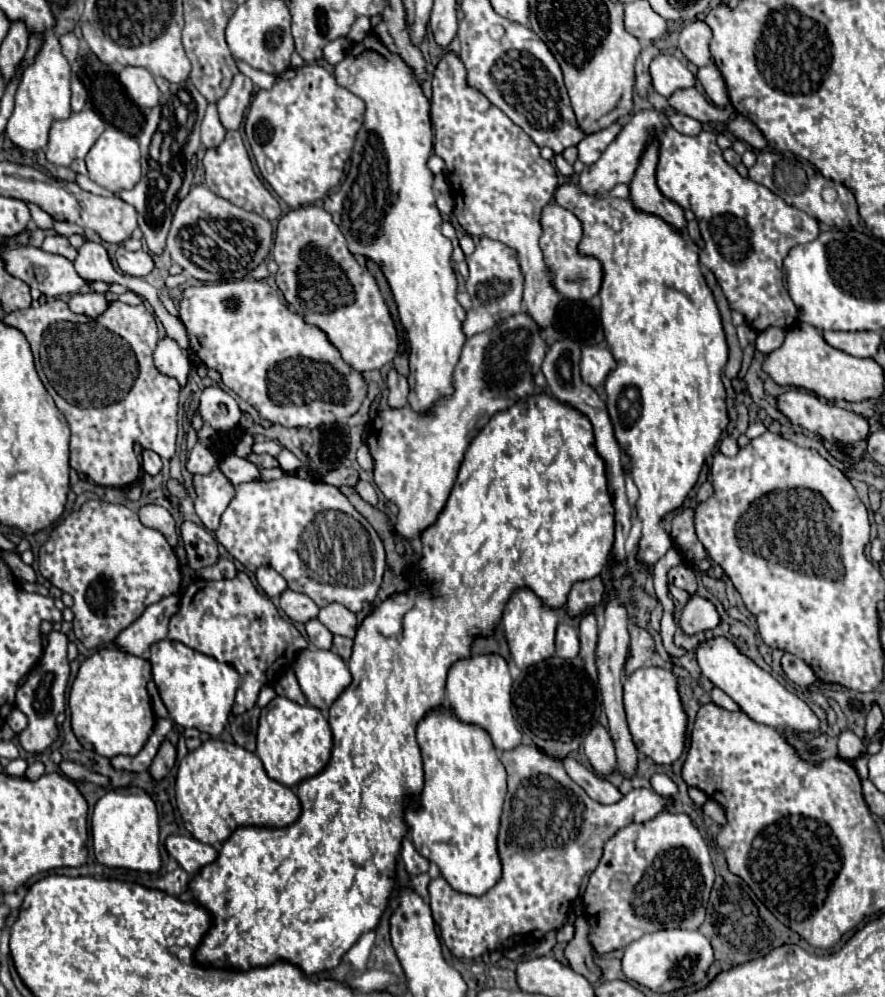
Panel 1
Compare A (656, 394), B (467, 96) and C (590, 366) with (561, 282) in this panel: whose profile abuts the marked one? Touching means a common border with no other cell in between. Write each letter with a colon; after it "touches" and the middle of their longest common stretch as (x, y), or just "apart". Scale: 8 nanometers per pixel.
A: touches (581, 240)
B: touches (542, 253)
C: apart

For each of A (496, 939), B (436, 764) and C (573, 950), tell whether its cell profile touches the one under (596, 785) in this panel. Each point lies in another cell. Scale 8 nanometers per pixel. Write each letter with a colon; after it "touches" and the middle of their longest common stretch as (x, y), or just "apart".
A: touches (584, 789)
B: apart
C: apart

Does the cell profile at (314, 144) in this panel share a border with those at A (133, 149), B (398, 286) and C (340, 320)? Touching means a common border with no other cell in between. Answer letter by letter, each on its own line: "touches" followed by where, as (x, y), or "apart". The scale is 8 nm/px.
A: apart
B: touches (363, 103)
C: touches (302, 205)

